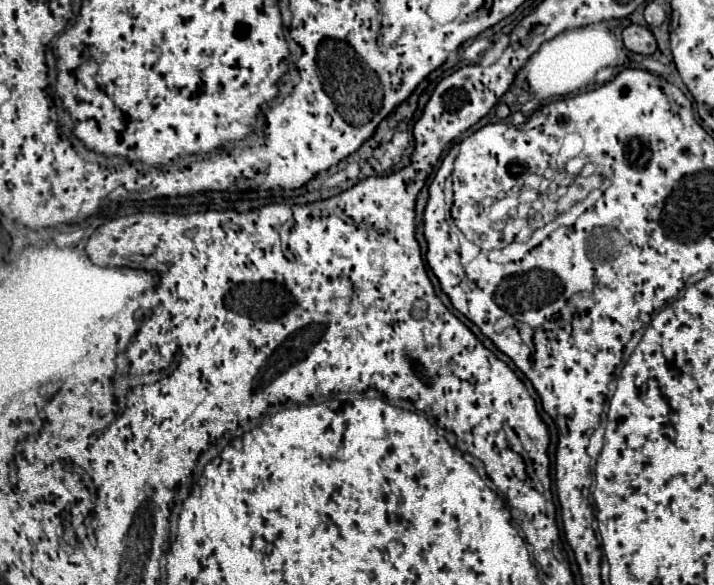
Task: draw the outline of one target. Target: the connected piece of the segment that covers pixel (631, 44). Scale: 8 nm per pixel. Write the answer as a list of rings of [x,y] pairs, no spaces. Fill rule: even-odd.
[[[628,25],[622,33],[622,39],[624,39],[626,49],[640,53],[640,55],[652,55],[658,47],[650,29],[646,29],[642,25]]]

